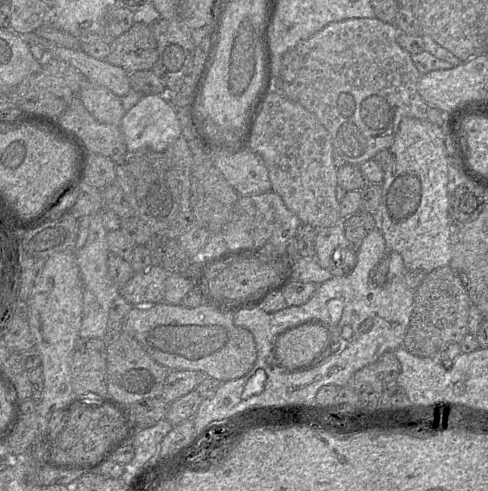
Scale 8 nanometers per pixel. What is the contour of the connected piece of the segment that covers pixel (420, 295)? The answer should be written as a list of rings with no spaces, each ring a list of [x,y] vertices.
[[[449,265],[427,273],[414,292],[413,310],[402,347],[418,357],[436,357],[437,352],[448,343],[460,343],[468,334],[468,317],[471,304],[462,278]]]

